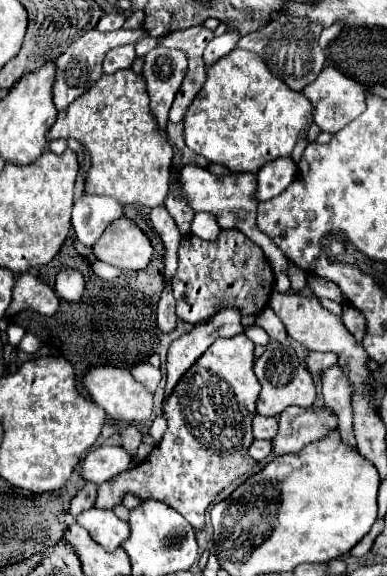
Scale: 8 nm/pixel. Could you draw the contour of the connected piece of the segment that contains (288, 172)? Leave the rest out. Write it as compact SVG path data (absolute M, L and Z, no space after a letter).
M283 157L283 159L275 159L273 163L267 163L257 173L255 199L261 203L277 197L281 191L287 189L287 185L295 179L295 175L297 175L297 167L293 165L291 157Z

